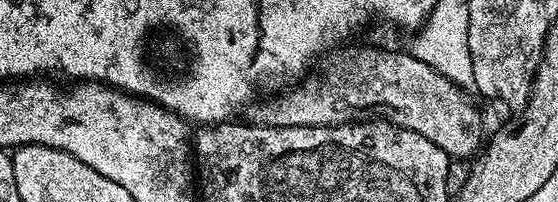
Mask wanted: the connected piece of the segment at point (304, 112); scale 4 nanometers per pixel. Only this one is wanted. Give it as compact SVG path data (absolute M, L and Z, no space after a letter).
M358 48L355 52L346 52L338 60L339 68L330 64L326 68L326 77L305 77L306 84L278 96L275 100L266 100L251 110L250 116L255 125L263 128L287 128L288 126L320 126L327 122L346 122L351 119L346 108L355 108L362 112L365 108L379 108L385 119L391 120L401 128L416 130L424 134L428 142L436 142L451 158L470 158L483 147L482 116L476 105L470 101L465 87L450 81L444 74L428 66L427 62L418 61L409 51L389 52L386 48Z

